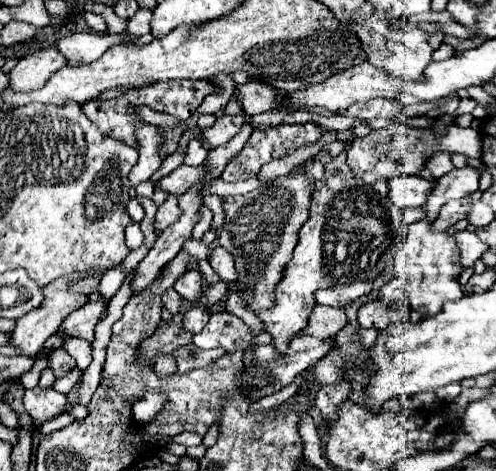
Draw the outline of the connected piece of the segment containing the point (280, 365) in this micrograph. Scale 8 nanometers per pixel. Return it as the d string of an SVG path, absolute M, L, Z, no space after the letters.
M295 336L289 342L287 354L277 354L275 346L257 346L255 348L255 360L257 366L261 368L269 368L273 372L273 376L279 380L279 386L269 386L263 388L261 394L273 394L275 390L287 386L293 382L293 378L297 374L301 374L303 370L311 370L331 348L329 340L319 340L319 338L311 338L311 336Z

